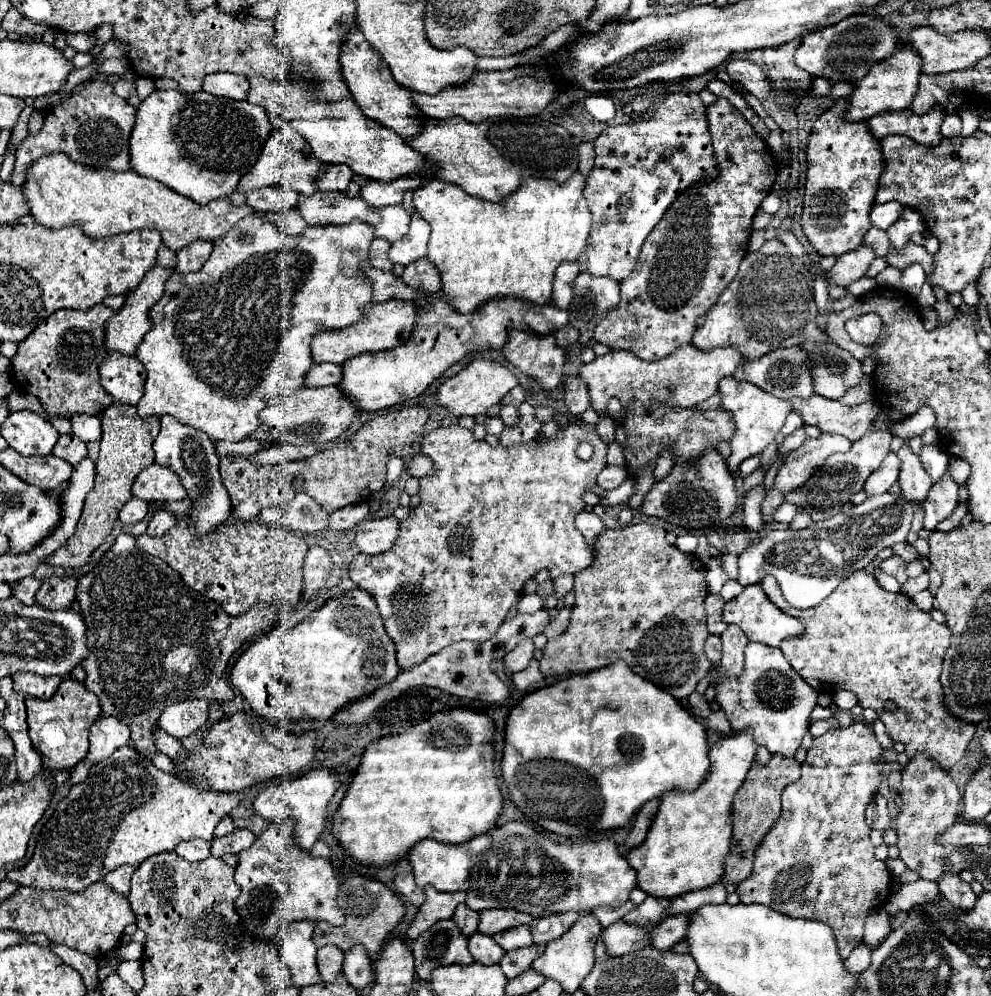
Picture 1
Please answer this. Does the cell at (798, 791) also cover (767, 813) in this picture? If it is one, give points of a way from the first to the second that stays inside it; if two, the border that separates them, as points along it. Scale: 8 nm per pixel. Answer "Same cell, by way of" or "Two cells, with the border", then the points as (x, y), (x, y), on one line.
Two cells, with the border (736, 885), (739, 885), (751, 875), (755, 850), (758, 849), (765, 834), (779, 819), (783, 790), (799, 780), (802, 774), (801, 765)

